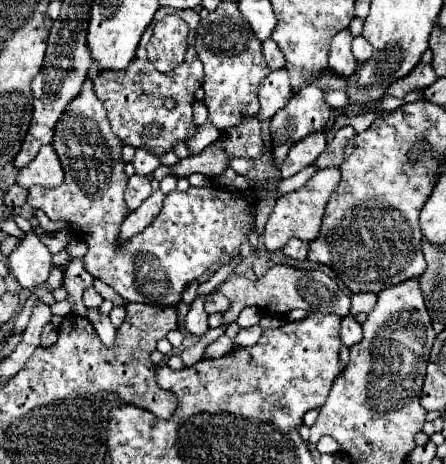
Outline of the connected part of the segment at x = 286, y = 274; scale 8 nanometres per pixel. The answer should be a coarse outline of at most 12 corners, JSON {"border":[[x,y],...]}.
{"border":[[273,265],[255,281],[233,275],[223,325],[257,305],[349,315],[351,299],[319,269]]}

